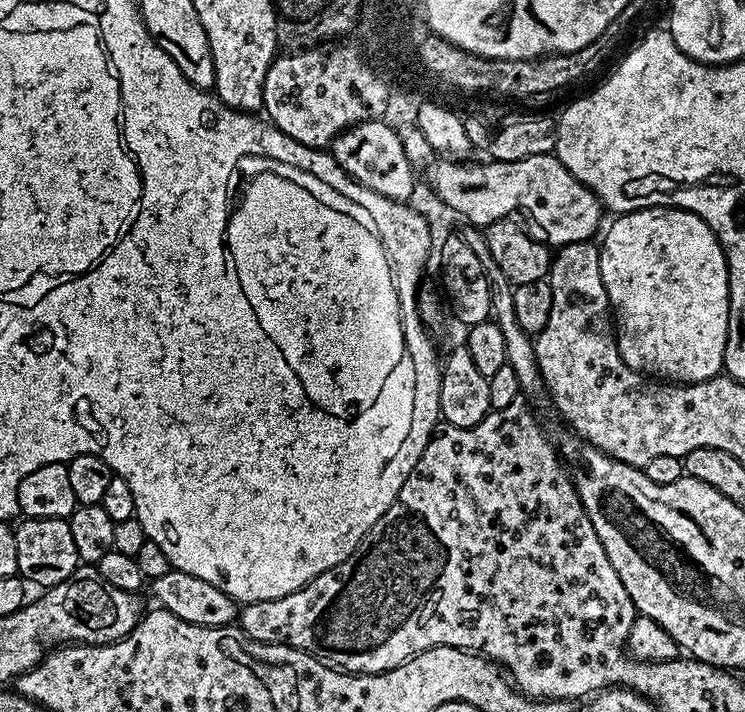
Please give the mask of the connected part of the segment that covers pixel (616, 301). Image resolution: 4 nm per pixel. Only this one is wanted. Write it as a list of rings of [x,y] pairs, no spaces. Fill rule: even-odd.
[[[643,208],[615,217],[600,249],[600,277],[614,313],[622,362],[649,378],[701,384],[721,375],[728,325],[728,267],[718,238],[702,218],[681,208]]]

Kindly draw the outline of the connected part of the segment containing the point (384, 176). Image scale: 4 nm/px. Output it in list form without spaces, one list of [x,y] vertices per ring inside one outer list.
[[[383,119],[367,120],[353,128],[345,128],[332,141],[330,151],[344,173],[362,187],[374,190],[391,200],[408,202],[416,188],[417,173],[406,158],[406,150],[398,138],[396,128],[384,123]]]

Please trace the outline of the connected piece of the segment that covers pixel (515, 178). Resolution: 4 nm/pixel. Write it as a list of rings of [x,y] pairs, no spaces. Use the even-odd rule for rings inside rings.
[[[534,154],[514,162],[489,159],[484,162],[488,164],[440,159],[430,169],[432,188],[446,207],[453,208],[472,224],[487,226],[516,214],[512,212],[525,212],[544,231],[543,239],[552,246],[591,241],[600,224],[600,199],[570,174],[555,154]]]

